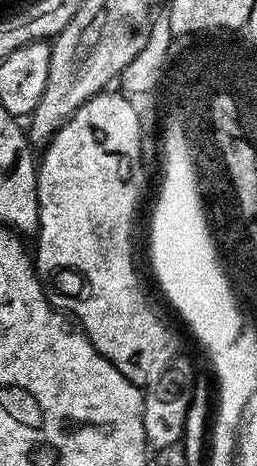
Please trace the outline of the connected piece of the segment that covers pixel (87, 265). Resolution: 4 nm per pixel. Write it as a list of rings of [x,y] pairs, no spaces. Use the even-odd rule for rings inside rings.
[[[104,91],[91,97],[85,104],[76,109],[54,133],[51,134],[45,148],[42,150],[41,156],[37,161],[39,171],[39,231],[35,249],[33,245],[33,260],[35,263],[35,272],[39,275],[39,282],[43,284],[43,289],[47,293],[47,300],[55,306],[56,309],[68,314],[75,313],[74,320],[78,322],[84,333],[93,343],[93,347],[101,355],[105,355],[105,359],[109,359],[109,363],[113,363],[113,367],[117,367],[117,371],[121,371],[121,375],[133,382],[134,385],[146,387],[152,381],[156,381],[161,374],[167,369],[167,366],[175,360],[177,350],[175,350],[175,337],[169,330],[163,326],[163,321],[157,314],[151,310],[151,305],[147,302],[147,297],[143,294],[143,289],[139,286],[139,273],[135,270],[135,257],[131,254],[131,232],[135,229],[135,212],[139,209],[139,200],[143,197],[143,184],[146,183],[147,177],[145,166],[141,161],[141,137],[145,132],[144,126],[139,126],[139,113],[131,106],[132,98],[124,95],[122,92],[111,93],[112,91]]]

